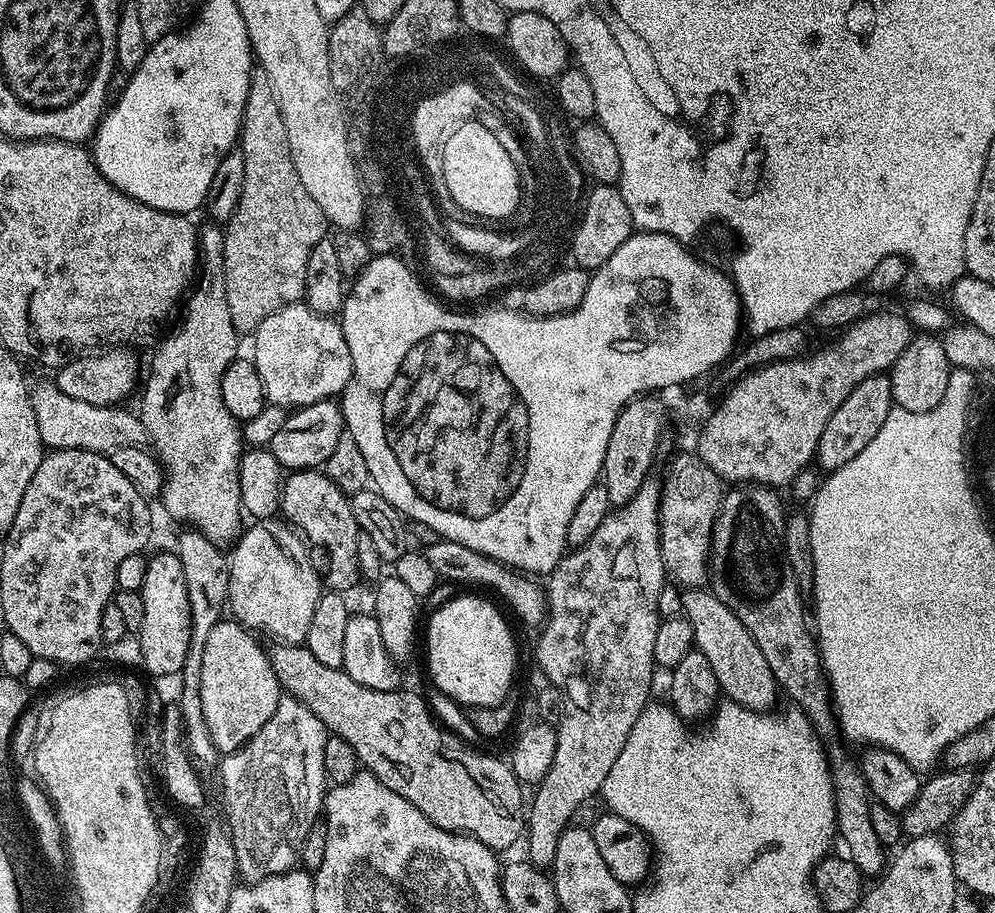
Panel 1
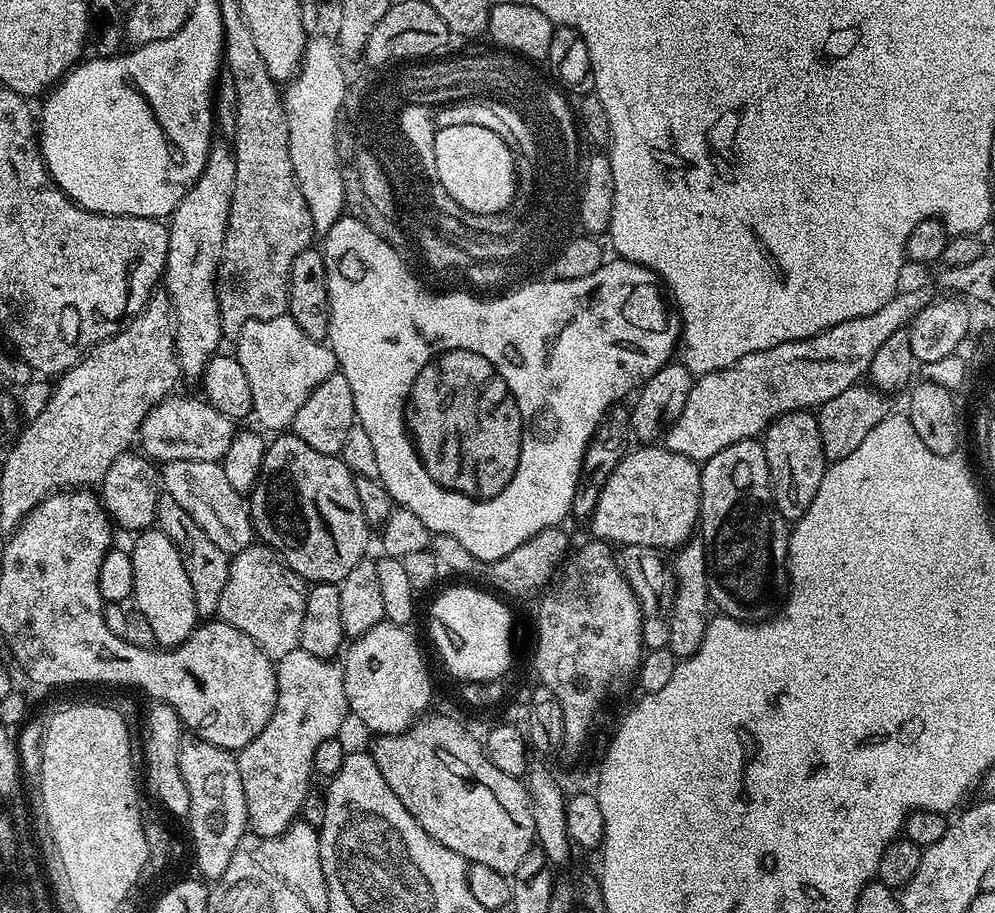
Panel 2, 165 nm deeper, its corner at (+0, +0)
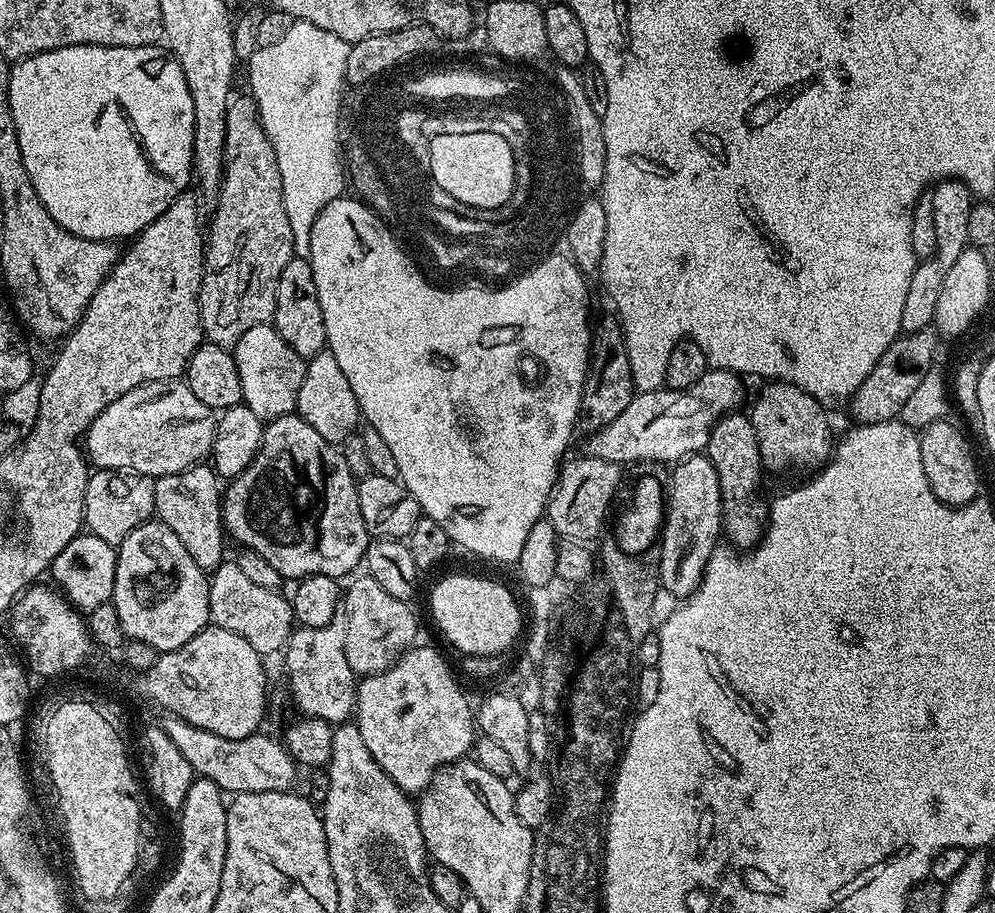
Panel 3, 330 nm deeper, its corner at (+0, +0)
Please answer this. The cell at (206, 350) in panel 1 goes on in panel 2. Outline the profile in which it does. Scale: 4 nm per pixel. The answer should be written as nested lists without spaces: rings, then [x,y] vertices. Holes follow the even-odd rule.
[[[213,143],[202,174],[189,186],[182,202],[178,202],[178,206],[166,220],[168,257],[164,263],[162,288],[172,306],[176,354],[180,357],[180,370],[185,377],[203,377],[208,359],[221,351],[216,271],[220,269],[226,242],[235,173],[235,151],[227,143]]]

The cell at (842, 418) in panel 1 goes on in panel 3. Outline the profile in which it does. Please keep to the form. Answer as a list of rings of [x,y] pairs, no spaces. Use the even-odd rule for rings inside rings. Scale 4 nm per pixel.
[[[941,179],[930,192],[933,198],[937,246],[933,256],[928,260],[919,261],[910,274],[910,287],[906,290],[906,299],[902,305],[900,330],[904,334],[927,329],[935,321],[938,294],[942,290],[944,276],[950,274],[950,266],[954,266],[958,254],[962,254],[962,250],[969,247],[966,229],[974,203],[972,191],[968,189],[963,179],[943,180]]]

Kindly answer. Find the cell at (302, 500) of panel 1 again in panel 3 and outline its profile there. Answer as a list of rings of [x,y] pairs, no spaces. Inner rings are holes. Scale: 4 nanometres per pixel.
[[[298,415],[280,416],[276,420],[269,420],[264,425],[264,433],[262,434],[262,442],[258,454],[254,458],[254,462],[250,462],[250,466],[246,466],[246,470],[242,470],[240,476],[236,476],[223,489],[222,503],[220,505],[220,513],[224,519],[224,531],[229,537],[232,536],[238,543],[249,552],[256,552],[262,558],[266,558],[266,562],[270,562],[270,566],[274,566],[274,570],[278,570],[278,574],[282,578],[288,576],[292,582],[299,581],[305,576],[335,576],[344,578],[347,572],[355,573],[356,567],[361,567],[364,559],[364,551],[367,550],[370,537],[366,530],[366,522],[362,522],[362,510],[358,510],[358,490],[357,479],[352,475],[350,466],[346,466],[346,458],[343,451],[337,445],[326,442],[326,438],[322,438],[322,434],[318,434],[318,430],[314,430],[314,426],[310,426],[310,422],[306,422]]]

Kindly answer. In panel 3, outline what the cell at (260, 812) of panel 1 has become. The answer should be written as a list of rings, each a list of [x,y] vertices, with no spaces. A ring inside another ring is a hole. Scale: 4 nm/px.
[[[335,616],[326,626],[297,627],[288,637],[283,649],[284,672],[288,675],[288,692],[296,703],[297,713],[316,716],[335,726],[343,724],[353,715],[356,706],[358,676],[346,660],[346,618]]]

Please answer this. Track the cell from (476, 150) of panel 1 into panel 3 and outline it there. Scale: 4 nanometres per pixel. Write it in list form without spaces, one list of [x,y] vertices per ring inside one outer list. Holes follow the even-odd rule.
[[[492,133],[438,134],[429,139],[430,170],[452,202],[468,208],[501,209],[515,185],[515,158],[506,138]]]

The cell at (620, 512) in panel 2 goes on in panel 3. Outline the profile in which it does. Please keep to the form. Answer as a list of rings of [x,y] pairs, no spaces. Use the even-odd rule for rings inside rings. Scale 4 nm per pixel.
[[[581,454],[577,460],[565,459],[556,476],[556,487],[548,497],[546,519],[553,524],[556,535],[564,540],[592,542],[600,532],[612,499],[616,500],[622,488],[621,465]]]

